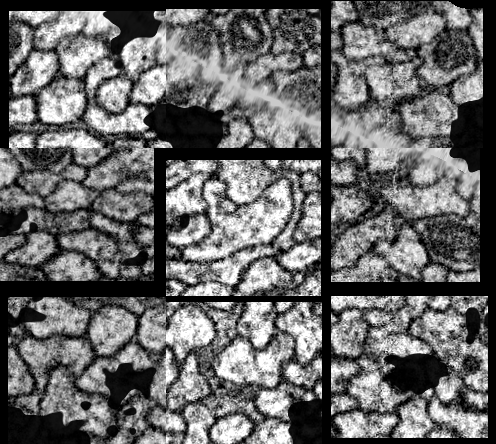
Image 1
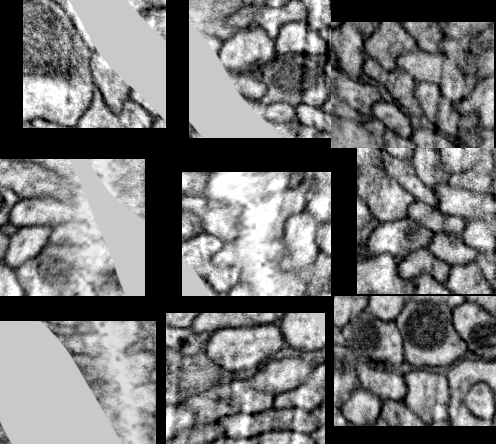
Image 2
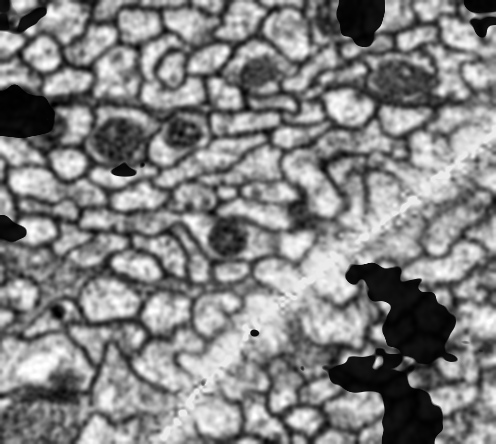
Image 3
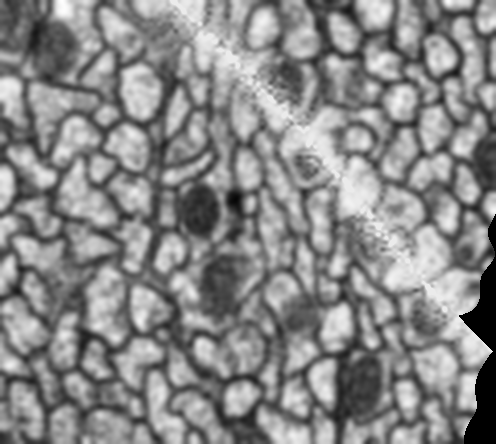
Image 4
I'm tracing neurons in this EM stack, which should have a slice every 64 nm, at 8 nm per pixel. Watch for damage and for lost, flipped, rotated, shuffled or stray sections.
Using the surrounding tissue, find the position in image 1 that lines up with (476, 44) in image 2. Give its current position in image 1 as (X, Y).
(404, 316)

